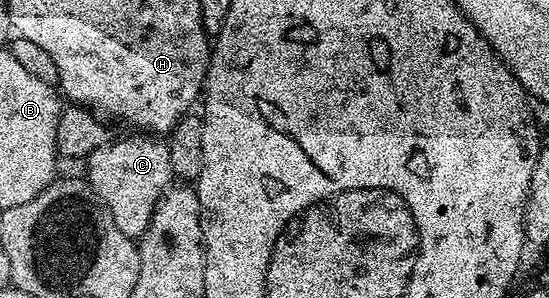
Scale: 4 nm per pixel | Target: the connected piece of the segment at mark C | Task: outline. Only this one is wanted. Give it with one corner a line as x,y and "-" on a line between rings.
137,132
132,136
134,138
118,137
89,155
87,181
93,194
109,211
111,220
115,220
115,228
137,240
149,226
155,204
174,181
174,176
171,172
169,147
160,137
145,132

